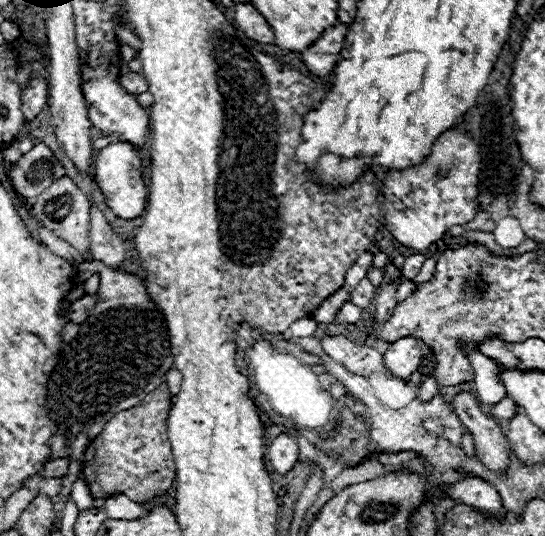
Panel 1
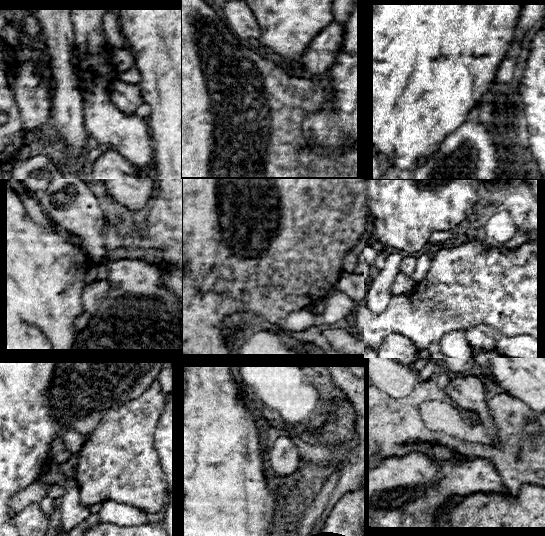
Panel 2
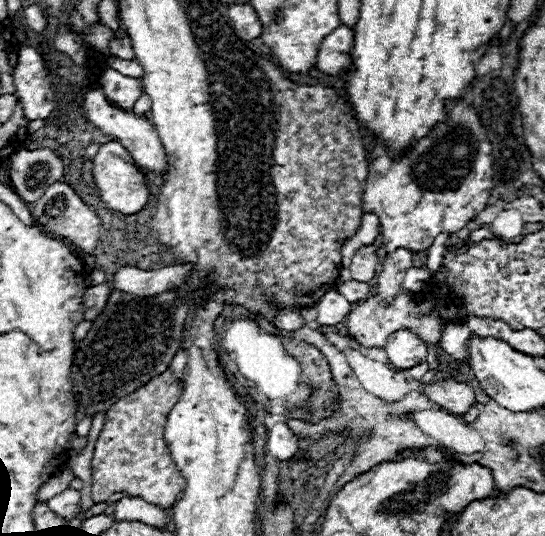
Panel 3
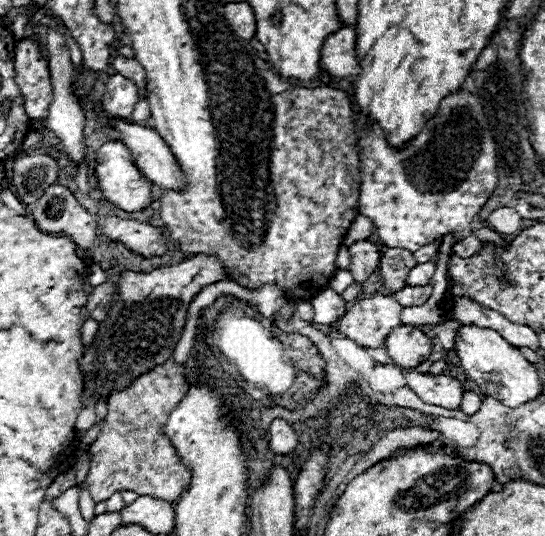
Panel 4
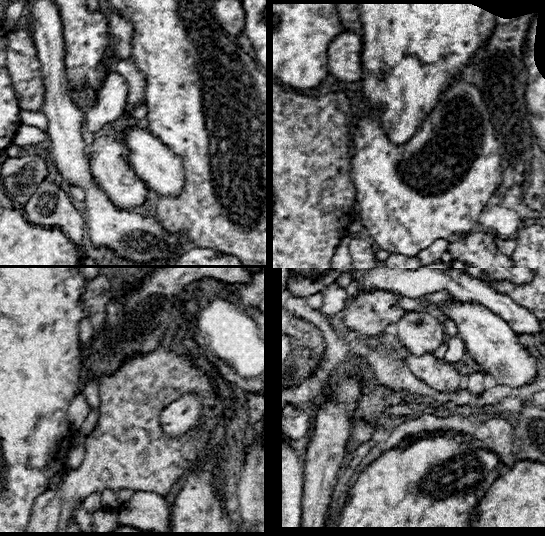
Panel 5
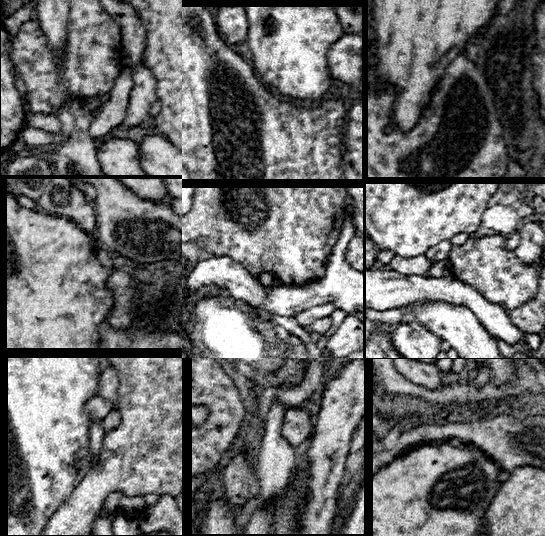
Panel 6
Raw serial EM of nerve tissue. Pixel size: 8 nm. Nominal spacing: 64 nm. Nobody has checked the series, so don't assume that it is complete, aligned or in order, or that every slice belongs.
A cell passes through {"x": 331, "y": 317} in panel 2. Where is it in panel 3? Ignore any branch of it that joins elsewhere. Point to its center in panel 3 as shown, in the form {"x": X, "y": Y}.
{"x": 332, "y": 309}

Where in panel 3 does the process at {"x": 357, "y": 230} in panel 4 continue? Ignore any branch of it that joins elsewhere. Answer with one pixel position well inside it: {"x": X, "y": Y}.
{"x": 369, "y": 230}

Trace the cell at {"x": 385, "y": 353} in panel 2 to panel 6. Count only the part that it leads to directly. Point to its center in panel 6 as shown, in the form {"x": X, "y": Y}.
{"x": 416, "y": 345}

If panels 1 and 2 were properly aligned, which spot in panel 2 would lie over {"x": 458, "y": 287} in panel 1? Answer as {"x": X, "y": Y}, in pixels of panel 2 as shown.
{"x": 450, "y": 288}

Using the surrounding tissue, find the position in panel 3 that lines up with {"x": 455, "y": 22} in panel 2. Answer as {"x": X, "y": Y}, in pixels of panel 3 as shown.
{"x": 446, "y": 18}

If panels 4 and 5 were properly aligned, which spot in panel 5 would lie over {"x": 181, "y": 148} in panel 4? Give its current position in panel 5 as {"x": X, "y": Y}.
{"x": 174, "y": 144}

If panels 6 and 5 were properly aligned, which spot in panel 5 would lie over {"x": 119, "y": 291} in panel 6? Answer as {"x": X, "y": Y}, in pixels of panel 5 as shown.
{"x": 103, "y": 297}

